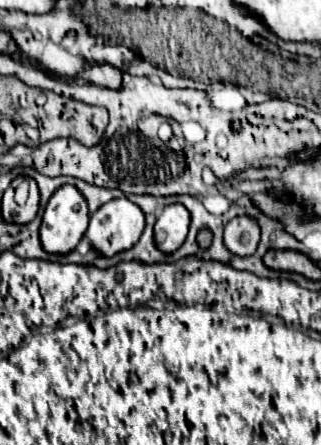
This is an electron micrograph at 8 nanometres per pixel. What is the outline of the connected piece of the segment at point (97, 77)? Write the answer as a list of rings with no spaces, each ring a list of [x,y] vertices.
[[[85,62],[83,71],[77,78],[93,82],[93,84],[105,84],[107,88],[119,88],[121,86],[121,70],[111,64],[97,64],[97,62]]]

